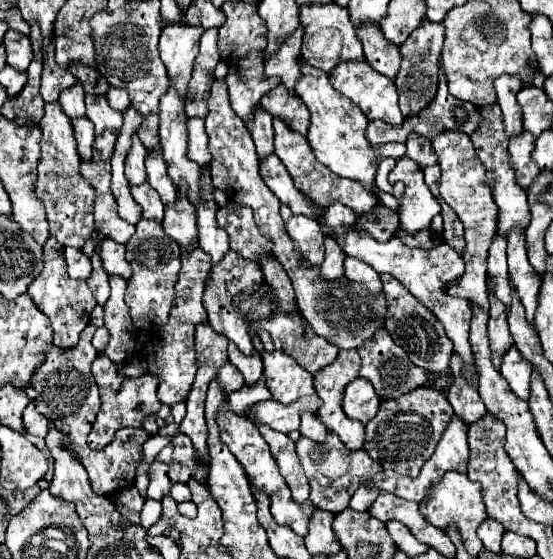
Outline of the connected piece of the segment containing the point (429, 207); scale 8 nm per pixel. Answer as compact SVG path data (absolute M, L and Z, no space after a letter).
M401 158L389 174L389 182L397 180L405 184L405 194L399 200L401 228L407 234L419 234L421 230L429 230L429 224L433 216L439 214L441 206L423 182L423 172L417 170L417 166L409 162L409 158Z

